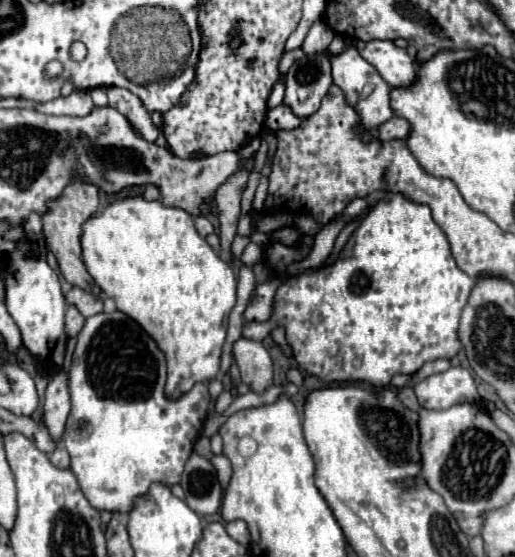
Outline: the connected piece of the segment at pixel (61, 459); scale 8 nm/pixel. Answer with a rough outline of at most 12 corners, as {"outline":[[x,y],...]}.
{"outline":[[63,445],[49,453],[49,461],[59,469],[69,467],[69,453]]}

